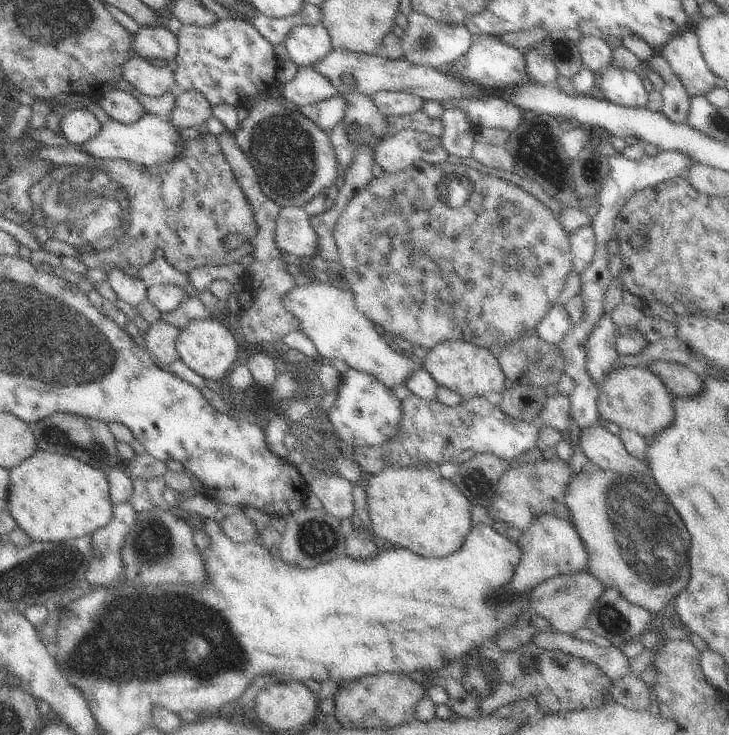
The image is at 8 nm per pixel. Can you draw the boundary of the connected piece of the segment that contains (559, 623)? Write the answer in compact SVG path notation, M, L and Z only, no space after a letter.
M587 570L572 576L558 575L533 588L528 608L533 614L546 618L551 631L572 635L585 626L588 616L594 610L594 604L604 592L606 592L606 587L602 581L596 580Z

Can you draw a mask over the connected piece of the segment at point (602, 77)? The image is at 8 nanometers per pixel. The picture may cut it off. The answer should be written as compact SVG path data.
M608 68L598 76L597 86L602 96L614 104L626 108L644 108L648 104L648 93L644 88L639 72L628 68Z

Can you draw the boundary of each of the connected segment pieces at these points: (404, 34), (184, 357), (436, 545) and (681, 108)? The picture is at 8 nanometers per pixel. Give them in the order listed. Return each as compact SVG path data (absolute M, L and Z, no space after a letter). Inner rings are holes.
M412 10L407 19L407 28L398 32L398 42L402 47L402 59L414 66L429 66L434 70L447 69L456 59L464 56L472 44L473 35L464 23L434 20L416 10Z
M218 317L210 319L192 319L186 328L183 328L176 339L176 350L181 360L188 368L194 370L204 379L210 378L224 383L229 373L238 363L238 345L227 328L225 321L221 322Z
M386 467L364 479L370 526L378 538L393 547L407 548L426 558L442 558L460 549L472 526L471 504L456 488L453 481L444 478L436 468Z
M660 53L654 54L644 66L654 70L664 79L664 88L661 92L664 116L674 124L686 123L689 119L692 100L688 91L680 82L680 78L676 78L672 67Z

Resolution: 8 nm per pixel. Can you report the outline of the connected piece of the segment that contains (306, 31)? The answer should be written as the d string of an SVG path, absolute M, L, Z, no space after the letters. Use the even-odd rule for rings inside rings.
M296 23L289 30L284 45L287 58L298 67L312 67L332 49L330 34L323 24Z

